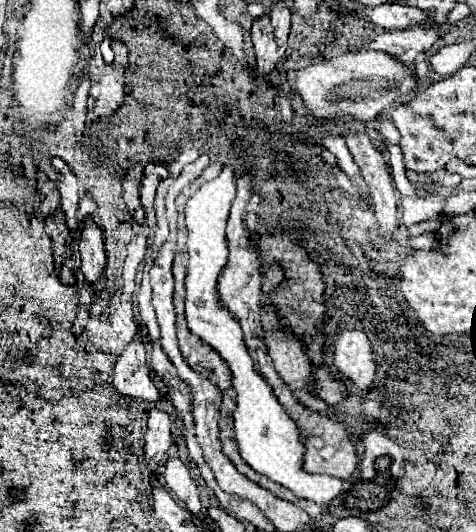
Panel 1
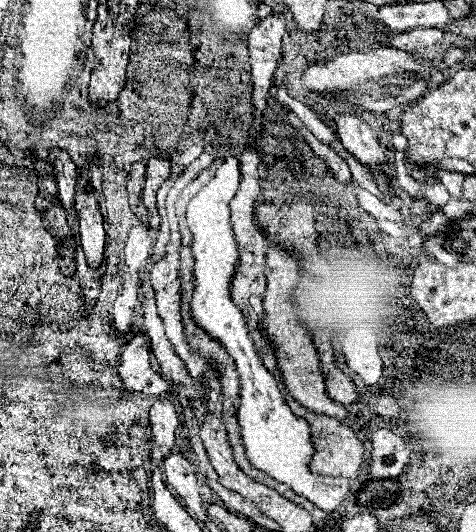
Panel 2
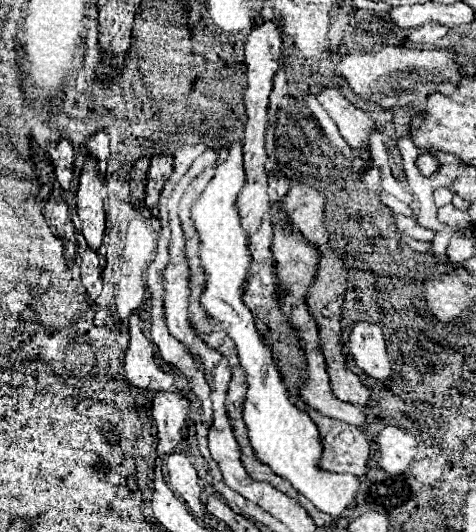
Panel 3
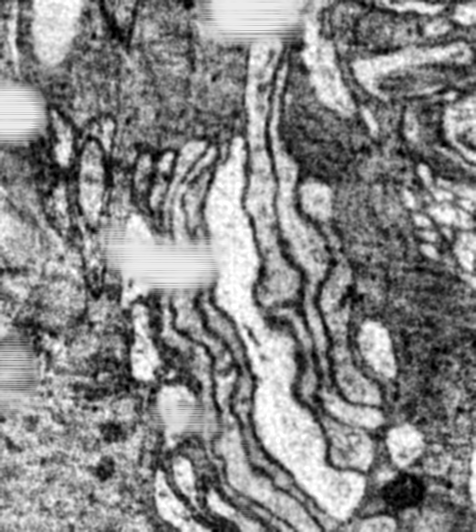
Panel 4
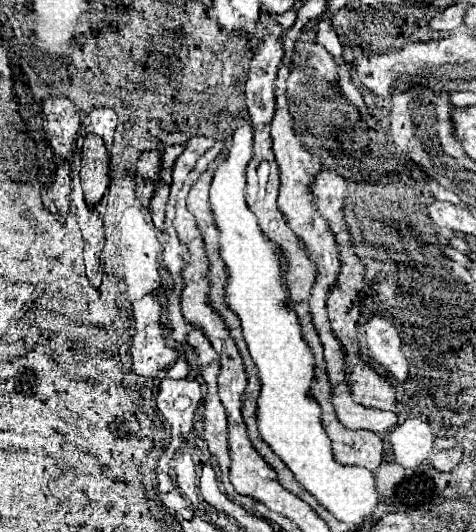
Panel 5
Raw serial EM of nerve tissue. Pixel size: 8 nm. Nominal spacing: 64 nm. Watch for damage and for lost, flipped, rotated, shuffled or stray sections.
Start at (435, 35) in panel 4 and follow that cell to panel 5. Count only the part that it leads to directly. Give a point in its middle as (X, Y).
(450, 21)

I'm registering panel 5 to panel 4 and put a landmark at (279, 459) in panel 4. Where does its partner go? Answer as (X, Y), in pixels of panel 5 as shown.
(279, 459)

